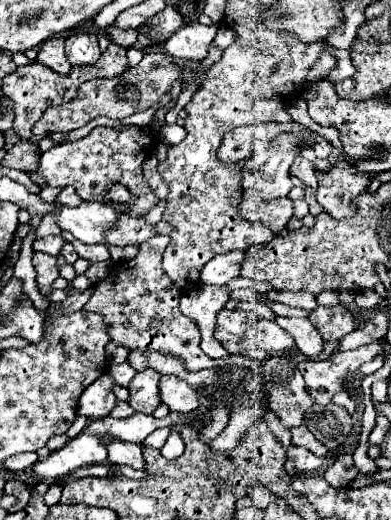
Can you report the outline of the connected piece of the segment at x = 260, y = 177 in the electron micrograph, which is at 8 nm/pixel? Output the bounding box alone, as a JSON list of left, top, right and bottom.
[243,133,299,199]

